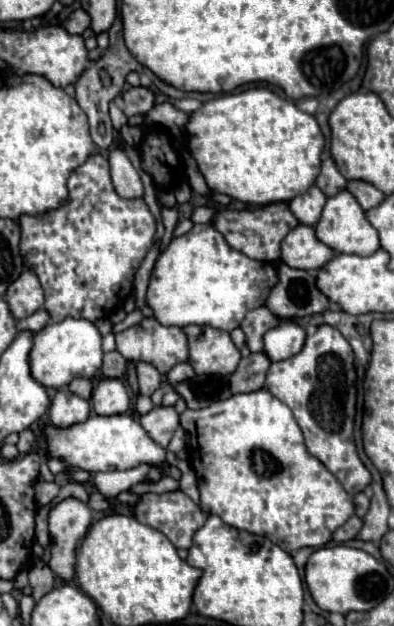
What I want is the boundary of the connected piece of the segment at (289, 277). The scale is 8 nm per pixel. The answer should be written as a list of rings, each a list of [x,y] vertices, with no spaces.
[[[287,264],[279,266],[279,282],[267,298],[267,308],[277,318],[293,316],[311,316],[319,314],[329,306],[325,294],[315,286],[315,276],[305,270],[289,268]]]

